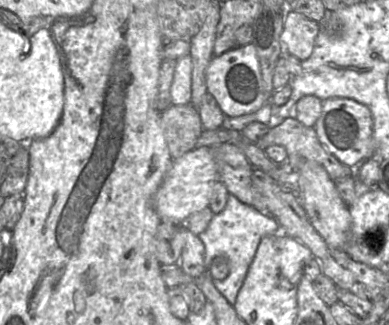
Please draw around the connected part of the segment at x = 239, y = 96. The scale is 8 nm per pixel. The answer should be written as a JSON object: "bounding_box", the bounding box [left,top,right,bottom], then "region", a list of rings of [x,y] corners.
{"bounding_box":[206,44,266,117],"region":[[[253,44],[213,56],[206,70],[207,92],[216,100],[225,116],[237,117],[258,111],[266,102],[259,59]]]}

